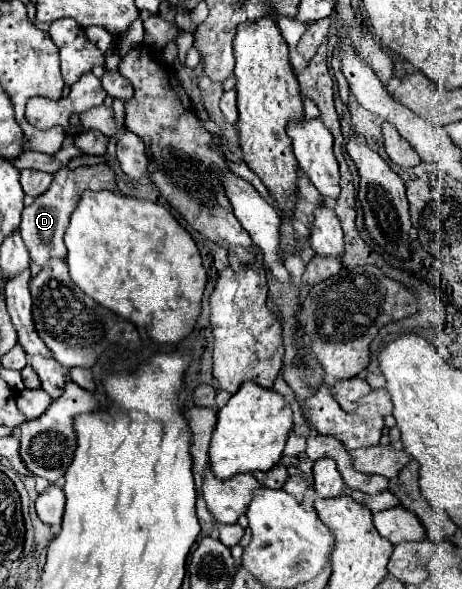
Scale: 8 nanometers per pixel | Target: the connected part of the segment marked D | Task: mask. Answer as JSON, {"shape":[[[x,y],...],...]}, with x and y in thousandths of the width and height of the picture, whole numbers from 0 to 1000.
{"shape":[[[208,278],[208,282],[169,282],[160,289],[152,285],[130,285],[117,295],[117,306],[108,319],[87,329],[65,350],[52,353],[48,360],[48,380],[43,380],[43,401],[65,428],[65,441],[100,452],[100,445],[117,435],[143,438],[143,418],[139,418],[139,394],[147,387],[152,363],[160,360],[173,329],[182,323],[242,323],[255,326],[251,306],[247,306],[247,289],[234,278]]]}

